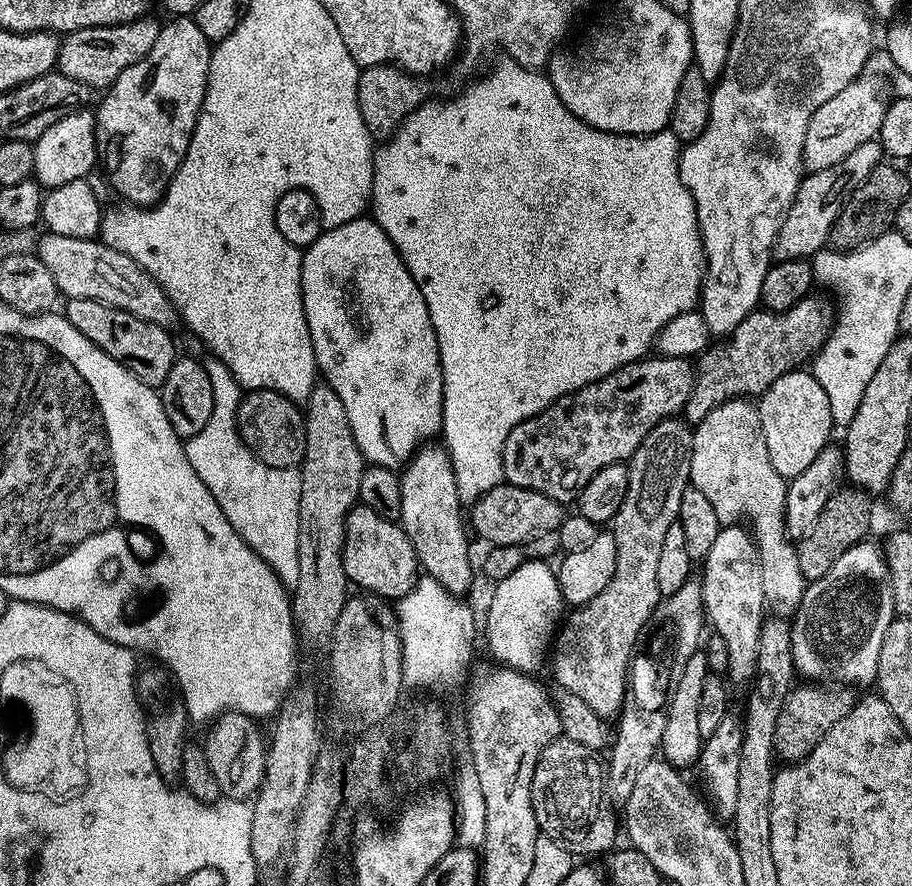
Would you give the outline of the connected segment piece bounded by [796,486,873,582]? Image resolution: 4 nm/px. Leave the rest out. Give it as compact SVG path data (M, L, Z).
M841 486L836 493L822 506L822 514L818 514L818 522L810 526L810 530L796 544L798 554L798 566L805 581L811 582L822 578L846 550L850 550L854 545L861 543L868 532L868 527L872 524L872 500L869 493L862 491L855 486Z

